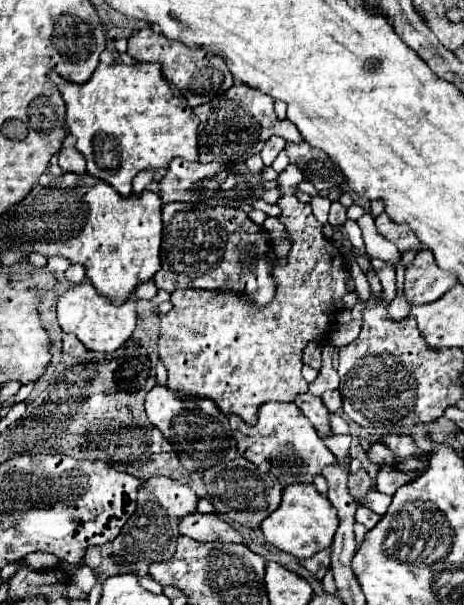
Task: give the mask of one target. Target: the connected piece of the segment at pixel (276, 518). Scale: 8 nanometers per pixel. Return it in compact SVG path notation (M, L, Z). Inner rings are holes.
M292 484L286 486L282 492L282 504L276 512L272 512L262 524L260 530L264 538L280 548L282 552L288 552L296 558L310 558L316 552L328 548L332 544L332 538L338 528L338 516L336 508L332 508L330 500L322 496L314 484Z

